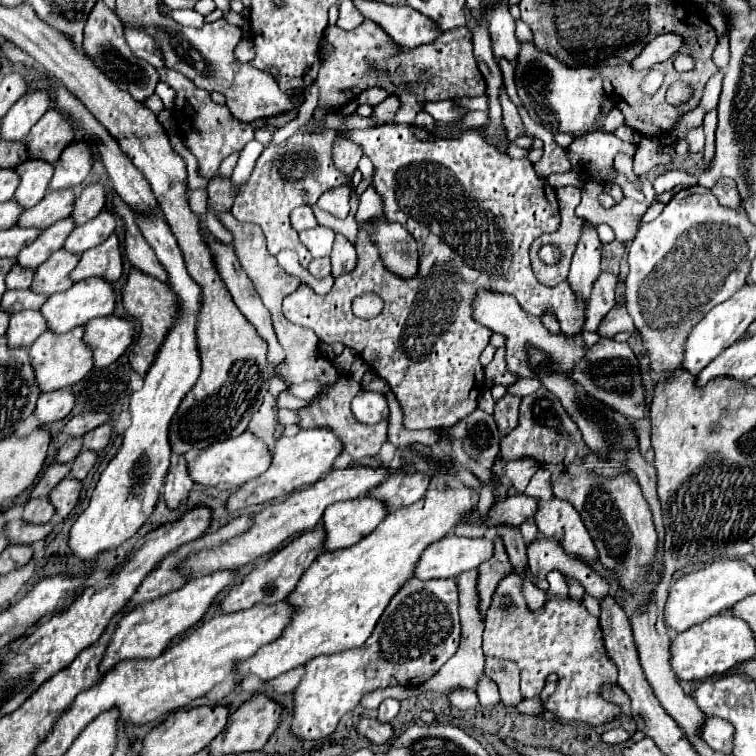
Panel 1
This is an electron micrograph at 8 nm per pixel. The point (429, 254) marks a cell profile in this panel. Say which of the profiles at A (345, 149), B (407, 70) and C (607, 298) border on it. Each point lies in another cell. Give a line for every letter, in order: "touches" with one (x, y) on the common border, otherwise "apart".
A: touches (354, 141)
B: touches (403, 124)
C: touches (584, 316)

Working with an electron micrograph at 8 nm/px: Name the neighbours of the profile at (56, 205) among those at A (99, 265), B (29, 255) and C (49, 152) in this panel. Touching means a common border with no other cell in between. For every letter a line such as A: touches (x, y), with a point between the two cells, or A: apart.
A: apart
B: touches (56, 221)
C: apart

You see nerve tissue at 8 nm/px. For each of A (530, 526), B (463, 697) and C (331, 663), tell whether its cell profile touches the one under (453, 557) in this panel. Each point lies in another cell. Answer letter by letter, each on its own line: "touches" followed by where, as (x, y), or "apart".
A: apart
B: apart
C: touches (434, 578)

